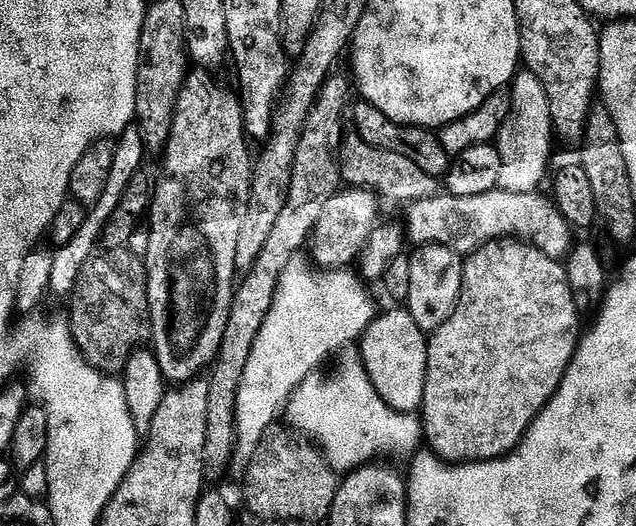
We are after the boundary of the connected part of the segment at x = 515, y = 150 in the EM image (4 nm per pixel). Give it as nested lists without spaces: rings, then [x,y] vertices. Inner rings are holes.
[[[522,70],[515,75],[512,81],[512,89],[514,88],[514,92],[511,91],[509,93],[510,98],[510,113],[508,114],[508,118],[504,122],[504,126],[500,131],[498,131],[498,139],[496,141],[496,151],[498,154],[498,188],[504,192],[537,192],[543,186],[542,179],[546,176],[546,167],[550,164],[550,143],[555,143],[556,137],[554,135],[553,124],[550,121],[550,107],[548,106],[548,100],[546,95],[544,94],[544,90],[542,89],[542,83],[534,77],[534,75],[528,70]]]

